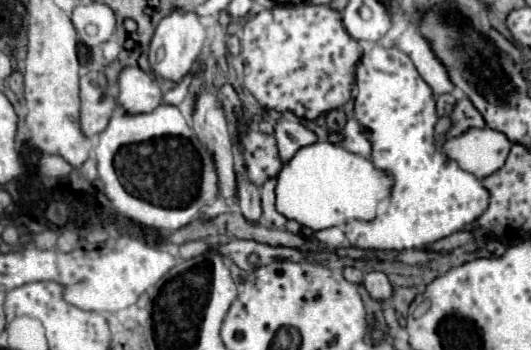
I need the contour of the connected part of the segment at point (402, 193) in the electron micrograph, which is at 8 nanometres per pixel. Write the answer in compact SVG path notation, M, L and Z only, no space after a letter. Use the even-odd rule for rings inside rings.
M374 44L356 64L356 88L354 118L370 134L372 164L394 176L394 188L386 210L374 220L344 224L350 246L370 250L424 248L476 222L488 208L490 194L480 178L462 170L442 152L434 132L436 96L412 60L396 46Z

